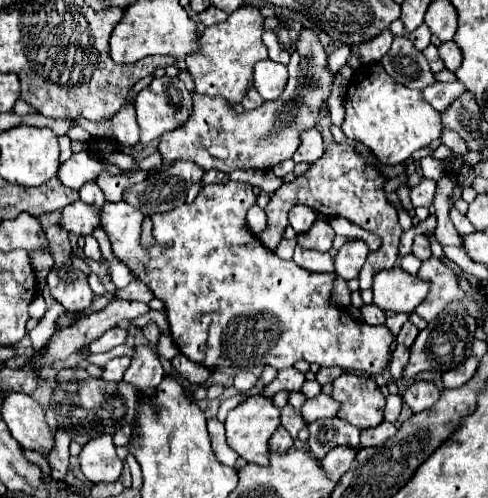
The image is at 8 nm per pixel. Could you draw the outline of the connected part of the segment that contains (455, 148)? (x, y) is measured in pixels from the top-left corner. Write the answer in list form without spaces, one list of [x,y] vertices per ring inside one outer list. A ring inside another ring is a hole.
[[[444,130],[442,132],[442,144],[446,144],[454,154],[462,154],[466,156],[468,154],[468,148],[466,148],[466,142],[456,134],[456,132],[450,132],[450,130]]]

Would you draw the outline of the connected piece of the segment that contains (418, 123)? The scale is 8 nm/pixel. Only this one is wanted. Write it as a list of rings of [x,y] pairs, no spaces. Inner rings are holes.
[[[362,64],[354,70],[346,94],[344,134],[362,142],[382,164],[402,164],[416,150],[440,138],[440,114],[422,98],[420,90],[410,90],[394,82],[380,64]]]

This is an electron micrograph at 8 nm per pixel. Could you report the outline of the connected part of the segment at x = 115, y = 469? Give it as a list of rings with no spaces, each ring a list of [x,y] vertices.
[[[102,434],[88,442],[80,452],[80,468],[90,482],[116,482],[122,472],[122,460],[116,456],[116,448],[110,434]]]

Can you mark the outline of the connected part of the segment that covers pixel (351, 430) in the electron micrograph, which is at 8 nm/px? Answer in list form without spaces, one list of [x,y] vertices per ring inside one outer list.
[[[324,418],[308,424],[310,440],[308,448],[314,458],[324,458],[336,446],[354,446],[360,450],[360,430],[340,418]]]

